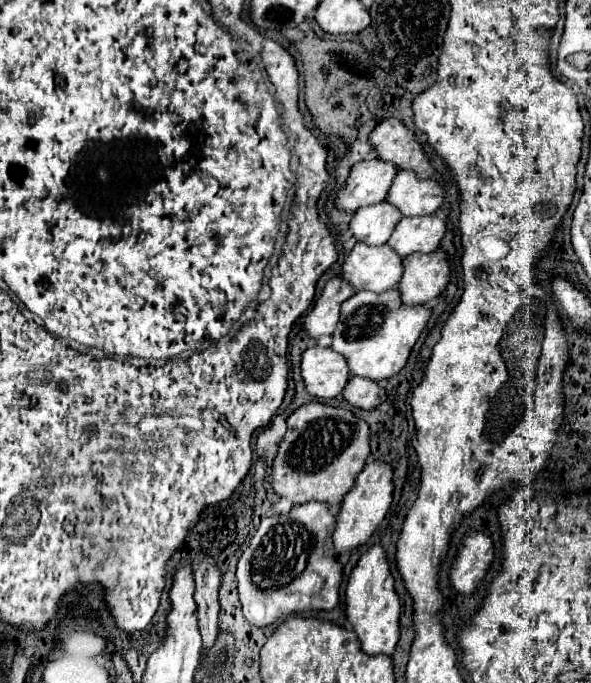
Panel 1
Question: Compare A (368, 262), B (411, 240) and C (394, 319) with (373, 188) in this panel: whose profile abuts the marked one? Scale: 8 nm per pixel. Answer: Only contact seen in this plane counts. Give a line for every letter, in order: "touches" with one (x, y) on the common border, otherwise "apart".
A: apart
B: apart
C: apart

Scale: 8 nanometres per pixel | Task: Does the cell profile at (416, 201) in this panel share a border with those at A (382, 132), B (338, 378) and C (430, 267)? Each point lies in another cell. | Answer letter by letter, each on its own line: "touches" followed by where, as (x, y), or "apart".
A: touches (415, 174)
B: apart
C: apart

